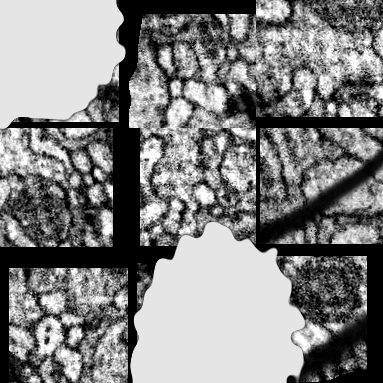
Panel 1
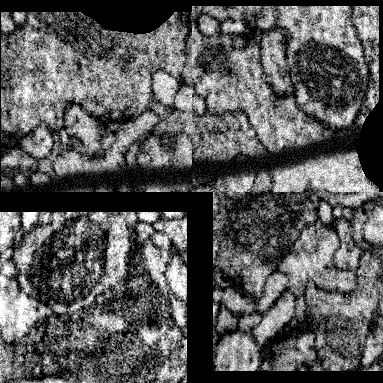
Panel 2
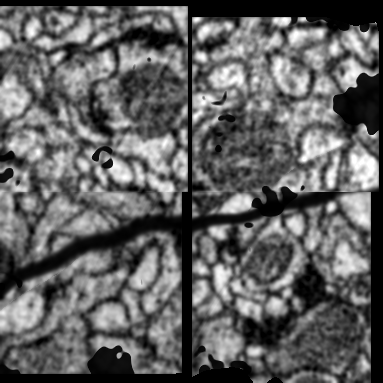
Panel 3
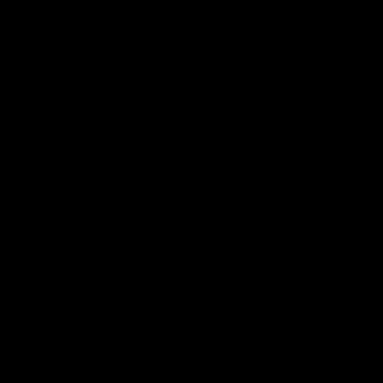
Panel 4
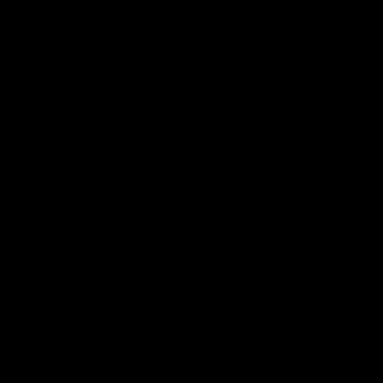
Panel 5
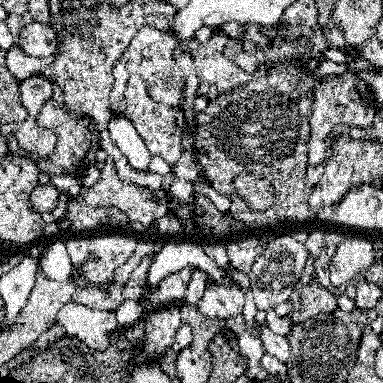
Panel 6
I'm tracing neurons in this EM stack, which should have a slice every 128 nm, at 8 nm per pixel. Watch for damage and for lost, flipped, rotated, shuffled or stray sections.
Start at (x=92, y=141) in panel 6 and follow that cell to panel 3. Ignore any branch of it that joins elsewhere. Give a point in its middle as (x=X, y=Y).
(x=59, y=173)

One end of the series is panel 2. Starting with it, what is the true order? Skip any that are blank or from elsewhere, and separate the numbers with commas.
2, 1, 6, 3

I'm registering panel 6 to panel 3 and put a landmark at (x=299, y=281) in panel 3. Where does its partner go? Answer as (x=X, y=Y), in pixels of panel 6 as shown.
(x=302, y=291)

